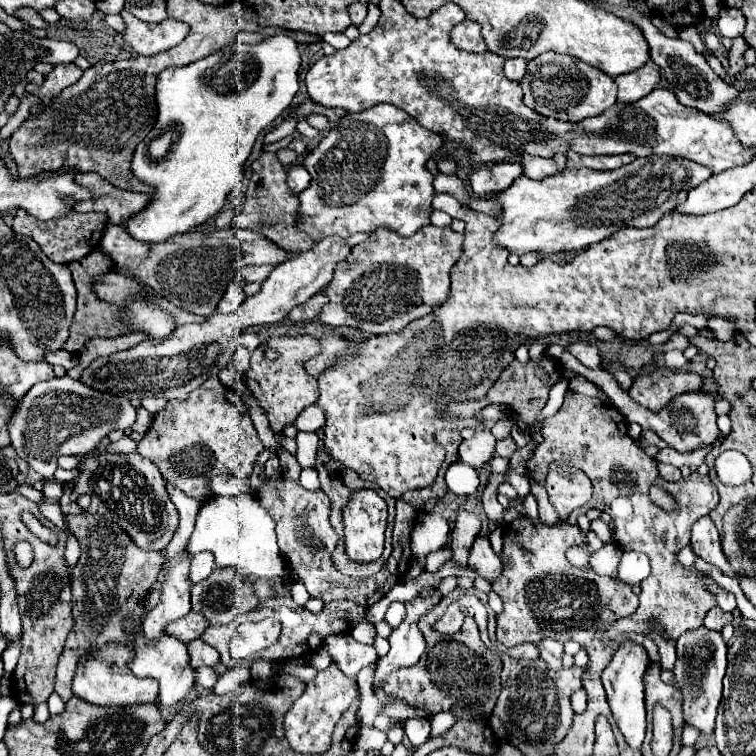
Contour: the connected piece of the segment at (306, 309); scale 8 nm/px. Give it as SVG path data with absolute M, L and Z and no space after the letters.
M319 292L317 296L311 296L305 304L299 304L297 308L293 308L293 312L289 312L289 318L293 322L309 322L309 320L313 320L321 312L325 302L327 300L325 300L323 292Z

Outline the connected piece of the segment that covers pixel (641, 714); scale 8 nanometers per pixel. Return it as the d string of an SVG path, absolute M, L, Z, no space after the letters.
M623 642L617 652L613 654L609 666L603 670L601 680L607 692L607 700L613 712L613 718L621 730L621 734L625 736L627 744L633 748L639 748L643 738L645 738L645 702L643 702L643 672L649 664L647 652L635 644L635 642Z

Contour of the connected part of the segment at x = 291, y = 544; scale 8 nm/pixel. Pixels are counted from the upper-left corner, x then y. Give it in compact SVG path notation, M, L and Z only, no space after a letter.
M279 476L277 480L263 484L263 488L259 492L259 504L275 520L279 550L281 550L283 558L287 560L287 564L291 566L291 570L305 582L305 588L311 594L311 598L319 598L323 602L355 600L359 604L371 606L373 602L381 600L381 596L385 596L401 580L401 576L405 576L405 572L409 568L409 558L411 558L411 552L407 550L409 528L413 528L417 512L402 497L398 498L396 502L397 516L395 516L393 540L395 540L395 548L403 548L403 550L391 552L391 558L387 560L383 570L373 578L371 586L367 586L365 582L347 582L347 576L341 576L333 568L331 552L337 546L337 534L329 524L329 498L325 496L323 490L311 492L311 490L305 490L299 482L295 482L287 476Z

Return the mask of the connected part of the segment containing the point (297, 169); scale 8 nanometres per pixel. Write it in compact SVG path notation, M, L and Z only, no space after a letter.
M297 162L295 166L289 168L287 184L289 184L289 188L291 188L295 194L303 192L303 190L309 186L309 182L311 182L311 176L309 176L309 172L305 170L305 166L303 166L301 162Z

